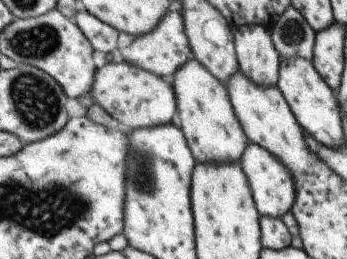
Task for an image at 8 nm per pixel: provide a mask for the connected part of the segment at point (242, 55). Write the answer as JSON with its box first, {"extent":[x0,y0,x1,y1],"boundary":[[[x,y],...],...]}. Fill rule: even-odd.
{"extent":[232,23,279,86],"boundary":[[[243,23],[232,33],[238,69],[261,86],[276,84],[279,56],[271,42],[270,28]]]}

